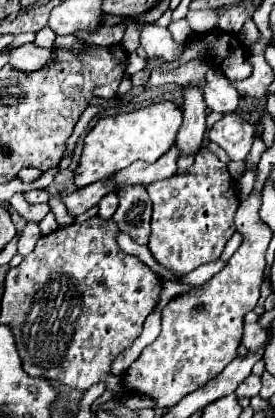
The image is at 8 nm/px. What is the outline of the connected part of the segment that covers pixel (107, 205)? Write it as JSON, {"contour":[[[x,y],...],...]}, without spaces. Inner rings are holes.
{"contour":[[[112,192],[110,196],[104,196],[98,204],[98,216],[102,216],[102,220],[110,220],[112,214],[116,212],[118,208],[118,194]]]}

